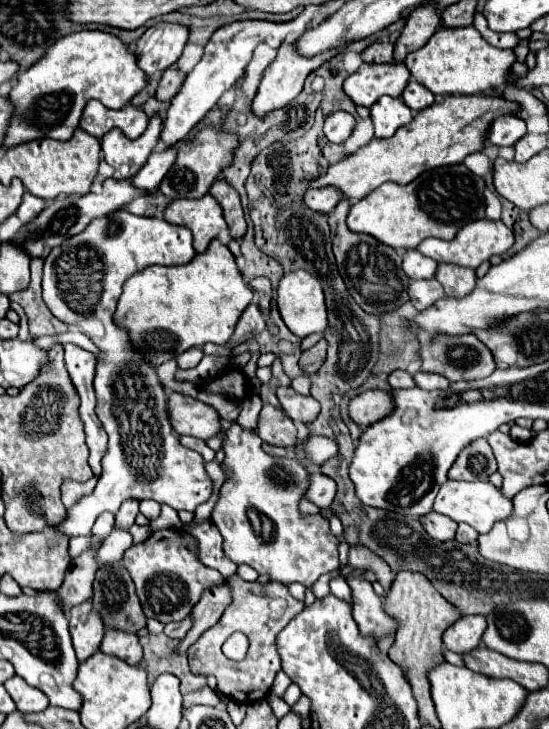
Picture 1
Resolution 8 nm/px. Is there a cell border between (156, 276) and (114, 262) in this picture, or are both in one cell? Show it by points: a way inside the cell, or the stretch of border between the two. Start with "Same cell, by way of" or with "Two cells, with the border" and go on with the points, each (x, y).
Two cells, with the border (115, 320), (114, 314), (122, 295), (122, 288), (129, 277), (153, 265), (175, 266), (189, 263), (196, 254)

